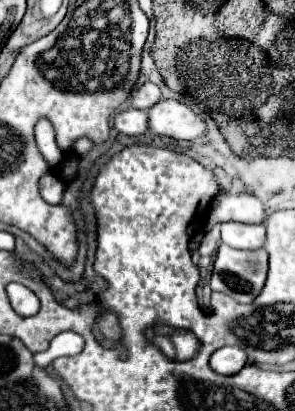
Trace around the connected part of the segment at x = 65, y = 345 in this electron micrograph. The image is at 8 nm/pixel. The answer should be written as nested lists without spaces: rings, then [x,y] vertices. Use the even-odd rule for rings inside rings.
[[[60,332],[52,342],[50,342],[50,348],[46,350],[46,356],[48,362],[54,360],[54,358],[60,358],[60,356],[74,356],[78,354],[80,350],[84,348],[84,338],[76,332]]]

